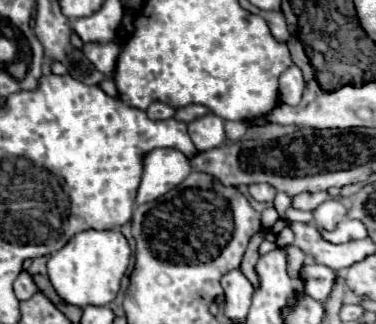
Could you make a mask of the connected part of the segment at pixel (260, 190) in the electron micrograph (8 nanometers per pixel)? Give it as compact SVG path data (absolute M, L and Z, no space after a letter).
M267 183L251 185L251 187L249 187L249 193L251 193L251 197L253 197L255 201L267 201L267 203L271 203L271 201L275 199L275 195L277 195L275 187L271 187L271 185L267 185Z

